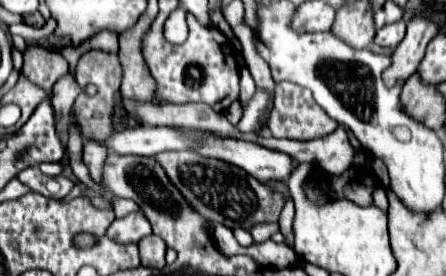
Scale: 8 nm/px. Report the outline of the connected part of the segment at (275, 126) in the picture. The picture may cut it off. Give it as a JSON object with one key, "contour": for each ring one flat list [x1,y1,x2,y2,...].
{"contour":[[278,83,276,85,276,99,274,99,274,109,268,117,268,129,274,137,286,137,286,139,298,139,298,141,308,141,316,139,322,135,332,133,338,127,334,119,330,119,320,105,314,103,310,97,310,91,304,87,298,87,294,83]]}

